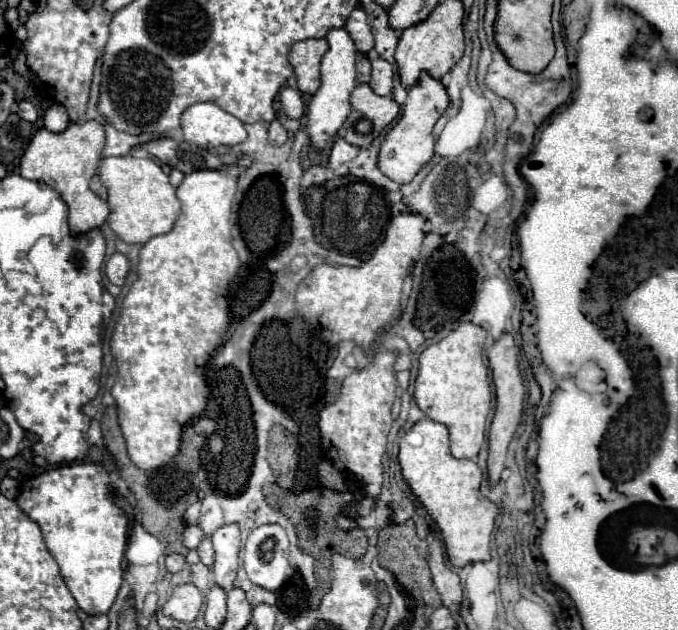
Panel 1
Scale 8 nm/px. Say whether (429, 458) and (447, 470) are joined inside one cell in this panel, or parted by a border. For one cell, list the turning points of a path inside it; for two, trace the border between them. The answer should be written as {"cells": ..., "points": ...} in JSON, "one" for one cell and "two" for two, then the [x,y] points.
{"cells":"one","points":[[437,468]]}

